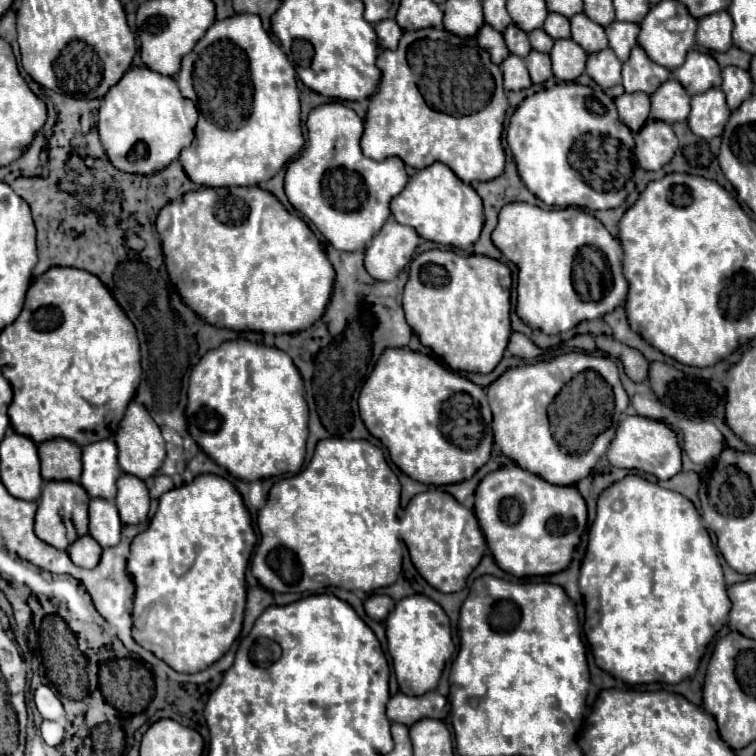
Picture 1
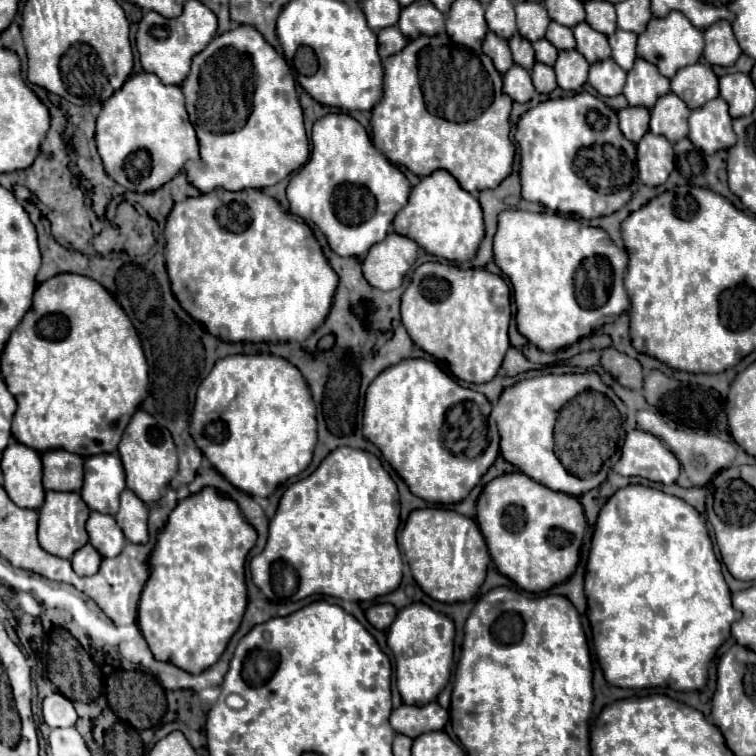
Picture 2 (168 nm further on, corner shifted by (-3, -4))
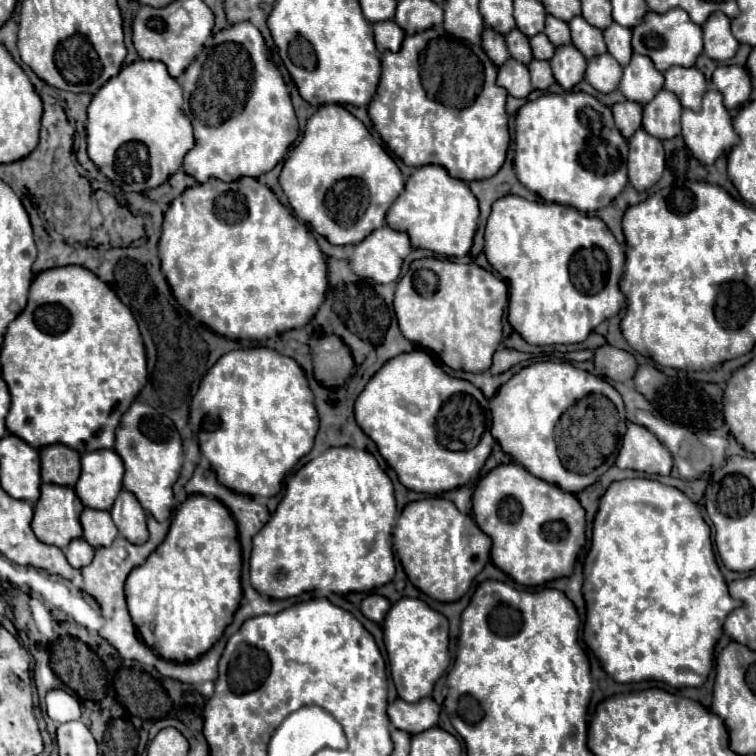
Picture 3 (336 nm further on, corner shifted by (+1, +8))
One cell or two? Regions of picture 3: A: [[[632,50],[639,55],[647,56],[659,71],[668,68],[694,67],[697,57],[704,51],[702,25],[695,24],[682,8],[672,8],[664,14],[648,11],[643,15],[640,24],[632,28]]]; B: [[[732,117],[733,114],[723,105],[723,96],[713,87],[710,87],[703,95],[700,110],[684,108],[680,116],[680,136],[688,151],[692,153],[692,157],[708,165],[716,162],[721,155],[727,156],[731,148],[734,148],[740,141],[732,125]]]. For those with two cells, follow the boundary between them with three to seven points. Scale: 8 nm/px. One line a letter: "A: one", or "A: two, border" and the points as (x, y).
A: one
B: one

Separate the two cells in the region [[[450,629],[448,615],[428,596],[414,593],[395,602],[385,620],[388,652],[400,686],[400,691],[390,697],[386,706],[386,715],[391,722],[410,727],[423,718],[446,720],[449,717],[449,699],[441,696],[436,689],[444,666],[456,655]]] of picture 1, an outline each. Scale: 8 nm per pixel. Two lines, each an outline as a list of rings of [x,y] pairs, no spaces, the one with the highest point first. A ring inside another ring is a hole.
[[[414,593],[395,602],[385,620],[385,632],[389,656],[394,662],[394,672],[400,686],[399,692],[419,696],[437,689],[444,666],[456,655],[450,629],[448,615],[428,596]]]
[[[431,690],[419,696],[398,692],[390,697],[387,704],[388,719],[408,727],[423,718],[446,720],[449,717],[449,699],[441,696],[437,690]]]

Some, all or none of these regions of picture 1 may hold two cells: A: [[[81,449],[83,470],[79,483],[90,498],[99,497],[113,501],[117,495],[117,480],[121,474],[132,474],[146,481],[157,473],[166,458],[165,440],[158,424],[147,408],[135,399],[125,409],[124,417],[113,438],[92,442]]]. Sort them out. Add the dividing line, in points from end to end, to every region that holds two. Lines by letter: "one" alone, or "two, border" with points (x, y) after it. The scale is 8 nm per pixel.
A: two, border (112, 439), (115, 441), (117, 448), (117, 462), (123, 472)

